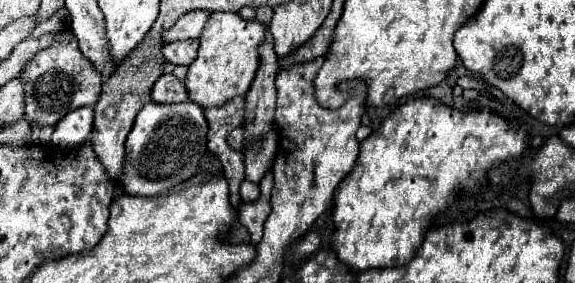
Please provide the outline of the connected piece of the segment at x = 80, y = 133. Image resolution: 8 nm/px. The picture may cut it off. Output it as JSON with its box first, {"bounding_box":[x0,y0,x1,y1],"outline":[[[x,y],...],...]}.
{"bounding_box":[52,107,94,149],"outline":[[[80,107],[76,111],[70,111],[56,123],[52,133],[52,145],[60,149],[72,149],[80,147],[80,143],[88,141],[92,133],[94,123],[94,109],[92,107]]]}

